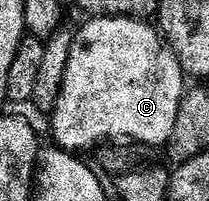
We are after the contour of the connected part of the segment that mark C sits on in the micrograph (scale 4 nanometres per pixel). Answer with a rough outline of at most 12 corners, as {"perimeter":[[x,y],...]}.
{"perimeter":[[92,18],[50,116],[72,153],[162,148],[185,94],[150,22]]}

